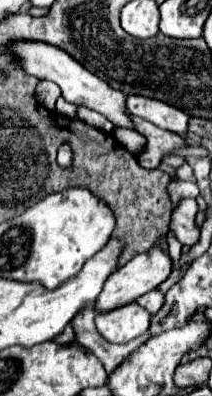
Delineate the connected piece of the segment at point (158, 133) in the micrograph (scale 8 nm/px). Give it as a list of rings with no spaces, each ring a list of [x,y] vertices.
[[[129,115],[129,117],[133,121],[133,129],[137,129],[143,137],[147,137],[147,151],[137,157],[141,167],[157,169],[163,157],[169,157],[177,149],[189,147],[185,137],[181,137],[177,133],[169,133],[165,129],[159,129],[157,125],[153,125],[141,117],[135,117],[135,115]]]

